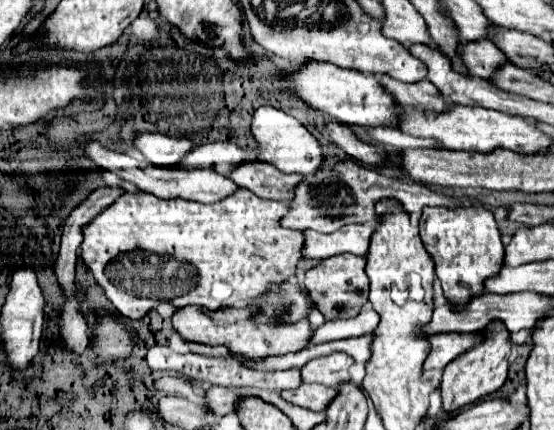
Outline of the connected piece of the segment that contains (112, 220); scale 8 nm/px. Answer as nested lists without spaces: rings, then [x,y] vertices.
[[[238,188],[228,198],[216,202],[216,204],[200,204],[190,200],[162,200],[148,192],[124,192],[112,206],[108,206],[104,212],[100,212],[88,226],[84,226],[84,242],[80,246],[82,258],[86,268],[94,274],[96,282],[104,288],[110,302],[116,306],[116,310],[126,316],[126,310],[134,310],[138,306],[138,314],[152,302],[146,302],[146,298],[138,298],[138,294],[118,294],[114,290],[114,282],[110,282],[110,276],[106,274],[112,260],[124,252],[132,250],[150,250],[152,254],[170,254],[172,258],[186,258],[186,262],[194,262],[198,266],[198,286],[190,290],[190,294],[170,300],[170,304],[176,308],[188,305],[198,305],[208,310],[218,308],[244,308],[252,300],[256,300],[262,294],[270,292],[272,284],[282,284],[290,276],[296,274],[296,268],[300,262],[306,262],[302,256],[304,248],[304,234],[296,230],[288,230],[280,226],[280,220],[288,214],[290,204],[288,202],[274,202],[274,200],[262,200],[254,192],[246,188]]]

